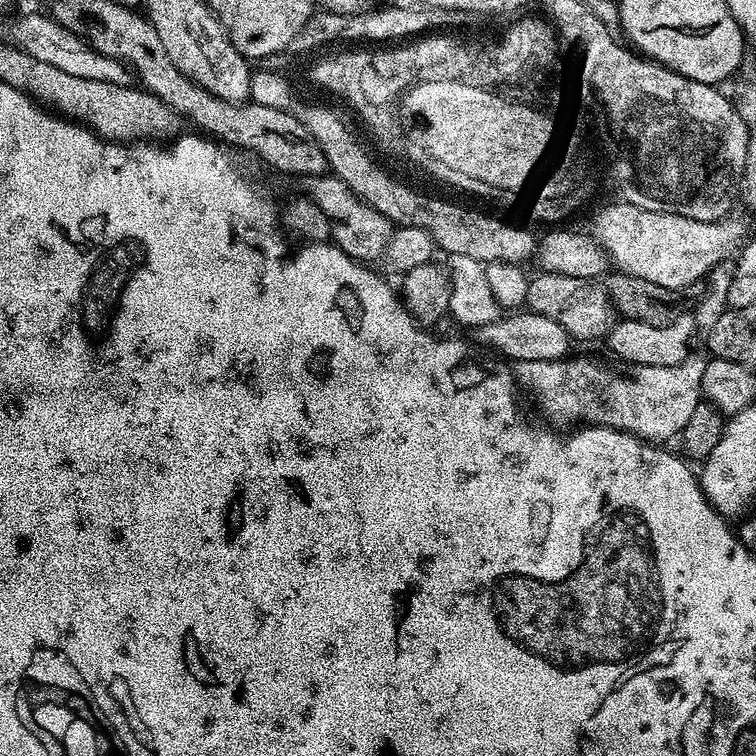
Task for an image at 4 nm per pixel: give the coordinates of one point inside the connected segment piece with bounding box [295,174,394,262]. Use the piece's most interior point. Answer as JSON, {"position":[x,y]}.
{"position":[361,232]}

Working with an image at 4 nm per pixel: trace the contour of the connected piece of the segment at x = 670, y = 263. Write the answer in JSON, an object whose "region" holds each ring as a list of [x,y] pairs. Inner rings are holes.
{"region":[[[618,200],[618,203],[604,207],[597,214],[592,234],[619,271],[644,278],[652,284],[658,284],[673,292],[679,292],[680,289],[692,285],[699,279],[700,281],[705,279],[708,272],[717,264],[723,263],[728,255],[731,253],[733,255],[735,250],[751,235],[753,231],[751,220],[746,216],[736,215],[725,217],[714,223],[704,223],[694,218],[686,218],[685,215],[650,211],[644,207],[634,206],[628,201]]]}

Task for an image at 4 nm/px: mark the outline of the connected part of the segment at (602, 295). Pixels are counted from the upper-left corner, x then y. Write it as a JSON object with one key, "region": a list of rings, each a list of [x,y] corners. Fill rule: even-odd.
{"region":[[[541,271],[540,276],[533,275],[528,282],[527,307],[546,318],[554,318],[558,326],[566,330],[573,341],[603,341],[612,329],[614,309],[609,290],[599,279],[566,278],[562,274]]]}

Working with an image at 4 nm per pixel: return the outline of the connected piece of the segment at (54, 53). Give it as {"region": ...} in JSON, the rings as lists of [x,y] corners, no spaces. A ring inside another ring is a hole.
{"region":[[[28,12],[14,19],[8,26],[8,32],[10,34],[9,39],[17,47],[38,61],[56,66],[58,70],[63,70],[66,74],[78,78],[94,79],[94,81],[114,82],[115,85],[131,83],[132,74],[127,65],[121,63],[120,60],[94,51],[88,44],[85,44],[80,36],[74,34],[68,27],[57,23],[55,17],[47,13],[44,15]]]}

